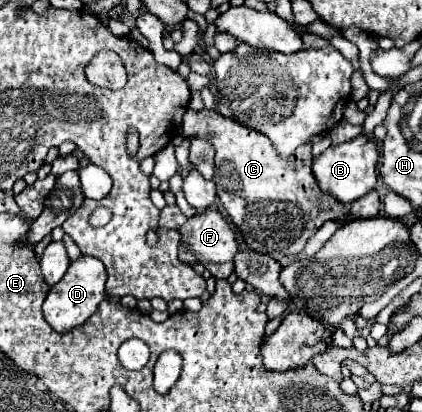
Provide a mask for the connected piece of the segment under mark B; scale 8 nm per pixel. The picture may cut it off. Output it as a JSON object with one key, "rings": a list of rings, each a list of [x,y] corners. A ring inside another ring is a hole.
{"rings":[[[359,135],[341,145],[335,145],[335,147],[331,145],[327,151],[323,151],[319,157],[315,157],[313,159],[313,175],[319,183],[319,187],[323,187],[323,191],[335,195],[343,205],[349,205],[375,187],[377,161],[379,161],[377,141],[373,137]]]}

